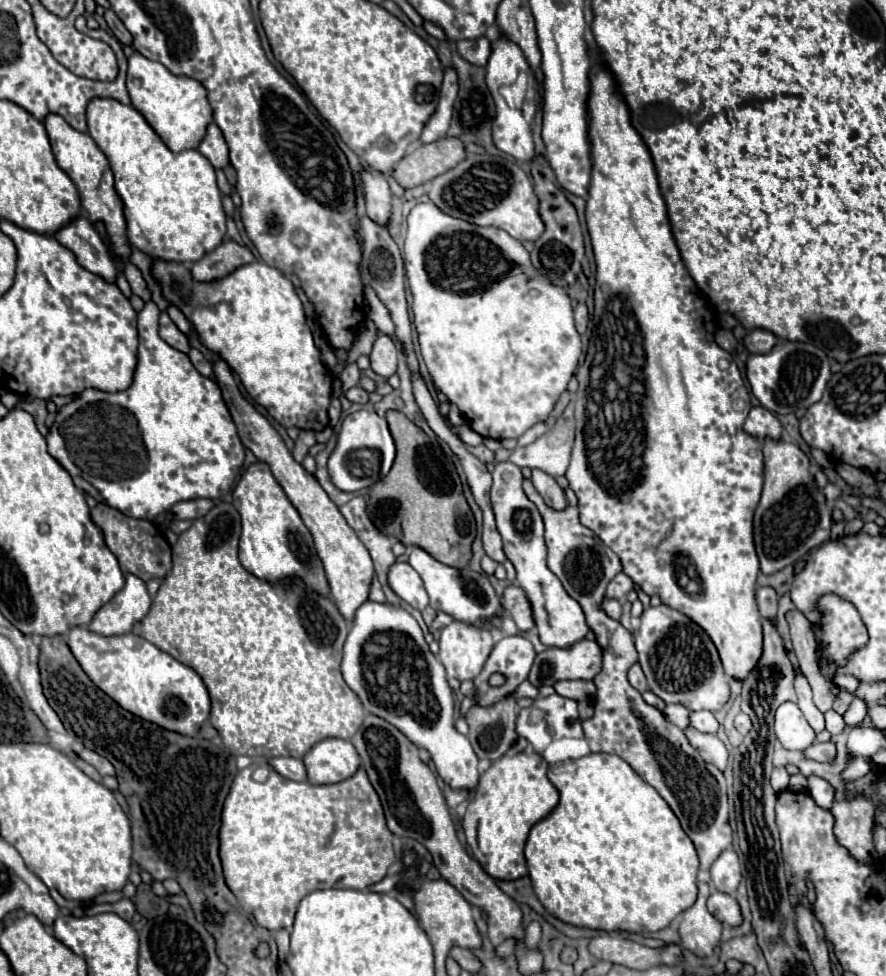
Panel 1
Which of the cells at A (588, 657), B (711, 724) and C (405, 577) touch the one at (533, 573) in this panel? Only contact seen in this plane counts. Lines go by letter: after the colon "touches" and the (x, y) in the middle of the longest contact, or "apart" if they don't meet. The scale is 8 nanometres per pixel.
A: touches (565, 646)
B: apart
C: apart

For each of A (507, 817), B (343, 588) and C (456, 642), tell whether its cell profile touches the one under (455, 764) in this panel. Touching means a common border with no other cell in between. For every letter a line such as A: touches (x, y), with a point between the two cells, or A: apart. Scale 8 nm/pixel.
A: touches (477, 782)
B: touches (357, 608)
C: touches (443, 666)

